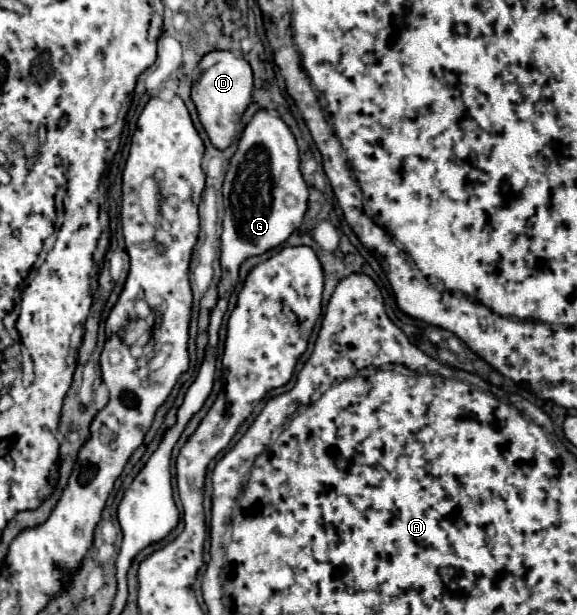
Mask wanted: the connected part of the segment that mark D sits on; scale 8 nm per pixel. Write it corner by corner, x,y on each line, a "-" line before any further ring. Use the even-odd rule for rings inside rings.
211,51
201,59
199,79
193,83
191,99
197,107
201,125
205,127
211,143
217,149
225,149
231,145
237,131
237,123
247,105
251,103
251,91
253,91
253,71
241,53

